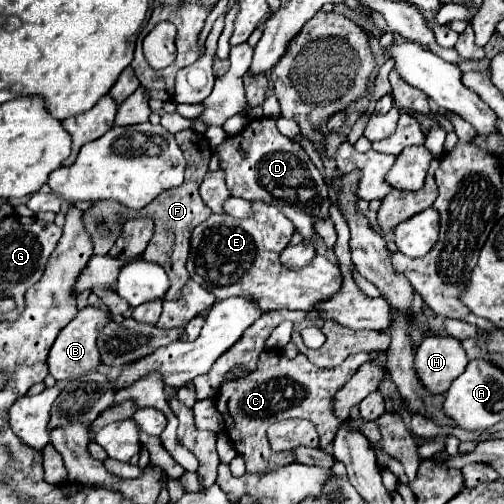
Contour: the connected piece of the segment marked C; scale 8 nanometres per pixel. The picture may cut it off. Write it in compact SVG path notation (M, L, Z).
M266 349L260 355L258 371L238 379L234 383L224 383L216 397L216 409L224 417L224 427L232 439L236 451L246 459L246 471L258 473L258 469L278 469L286 463L294 463L292 451L272 451L268 445L266 429L278 419L308 419L316 425L320 435L320 449L328 447L338 431L338 421L330 413L334 393L356 373L356 369L378 353L358 353L348 357L342 365L332 369L318 369L304 355L294 359L282 357L276 349Z

